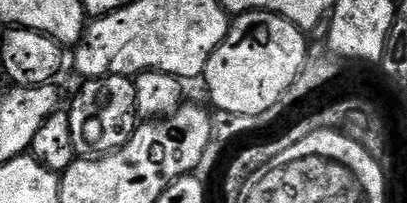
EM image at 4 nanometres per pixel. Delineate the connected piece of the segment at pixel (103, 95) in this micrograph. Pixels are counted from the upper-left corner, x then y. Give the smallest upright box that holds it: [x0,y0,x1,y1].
[68,75,140,159]

